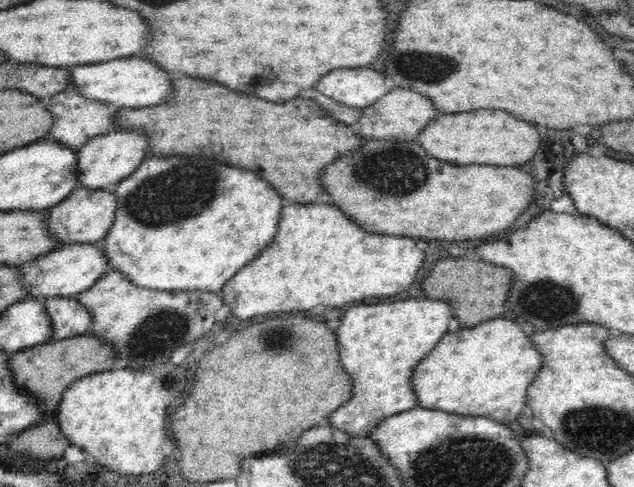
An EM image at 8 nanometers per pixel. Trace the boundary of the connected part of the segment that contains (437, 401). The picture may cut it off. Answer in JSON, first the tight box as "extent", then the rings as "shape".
{"extent":[413,317,542,425],"shape":[[[497,317],[473,329],[447,333],[439,347],[415,369],[413,385],[421,407],[487,416],[512,425],[523,413],[527,387],[539,377],[542,365],[541,352],[535,349],[523,325]]]}

